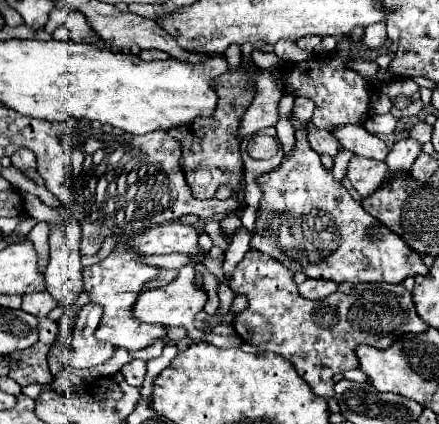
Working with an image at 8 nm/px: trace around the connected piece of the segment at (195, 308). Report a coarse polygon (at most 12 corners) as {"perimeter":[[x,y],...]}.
{"perimeter":[[194,266],[176,282],[142,292],[136,322],[182,326],[194,341],[240,347],[237,335],[206,333],[194,326],[208,296],[194,286]]}

